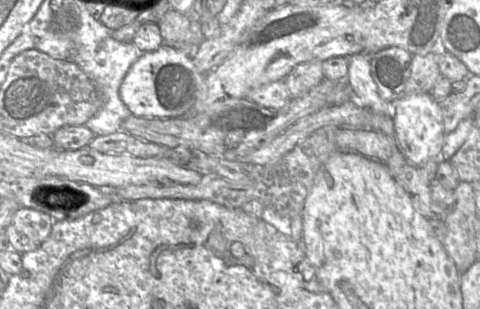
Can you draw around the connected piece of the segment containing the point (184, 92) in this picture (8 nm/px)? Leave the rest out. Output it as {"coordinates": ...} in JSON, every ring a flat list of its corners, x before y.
{"coordinates":[[164,43,155,51,143,52,124,77,119,94,135,116,190,116,195,112,195,104,204,78,205,73,198,70,190,54,174,45]]}

